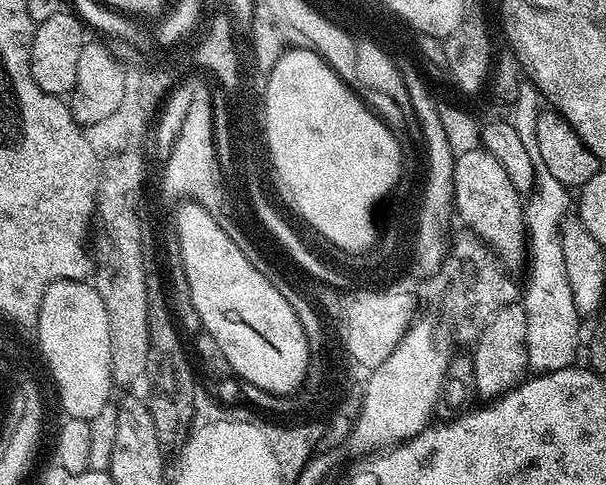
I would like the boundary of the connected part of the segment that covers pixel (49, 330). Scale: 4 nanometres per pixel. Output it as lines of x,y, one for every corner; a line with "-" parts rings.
59,280
55,284
51,284
47,288
47,292
43,292
43,304
39,308
37,320
39,324
39,337
43,343
41,354
45,358
45,364
51,366
51,376
60,398
60,409
65,409
65,414
70,418
92,420
99,416
99,412
103,411
104,406
111,402
109,393
114,393
115,387
113,384
113,373
111,372
111,332
107,325
107,308
103,308
103,300
99,296
96,286
85,280
79,282
76,282
75,280

